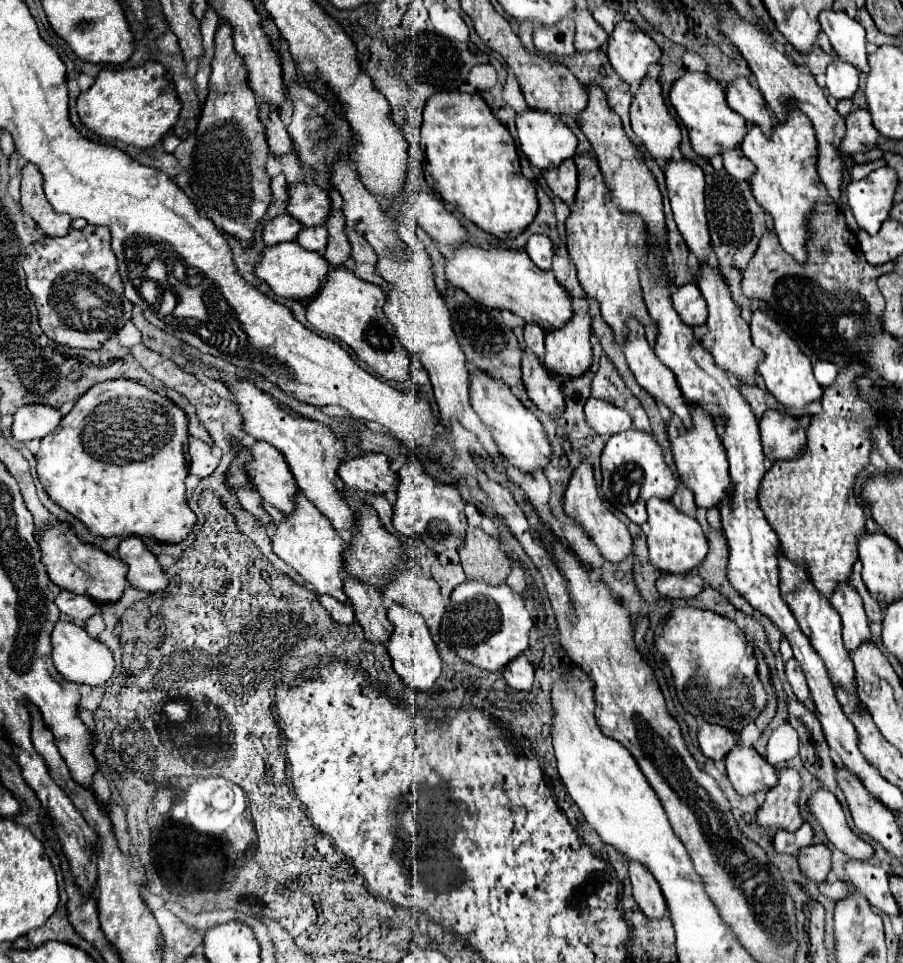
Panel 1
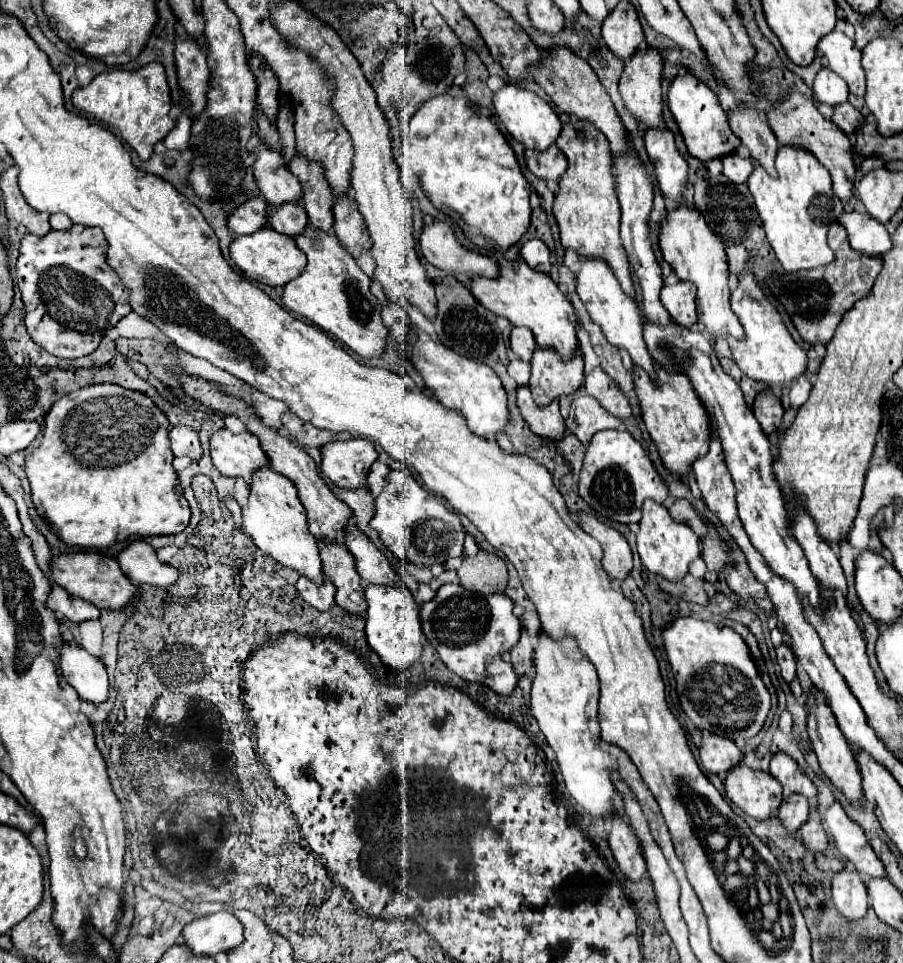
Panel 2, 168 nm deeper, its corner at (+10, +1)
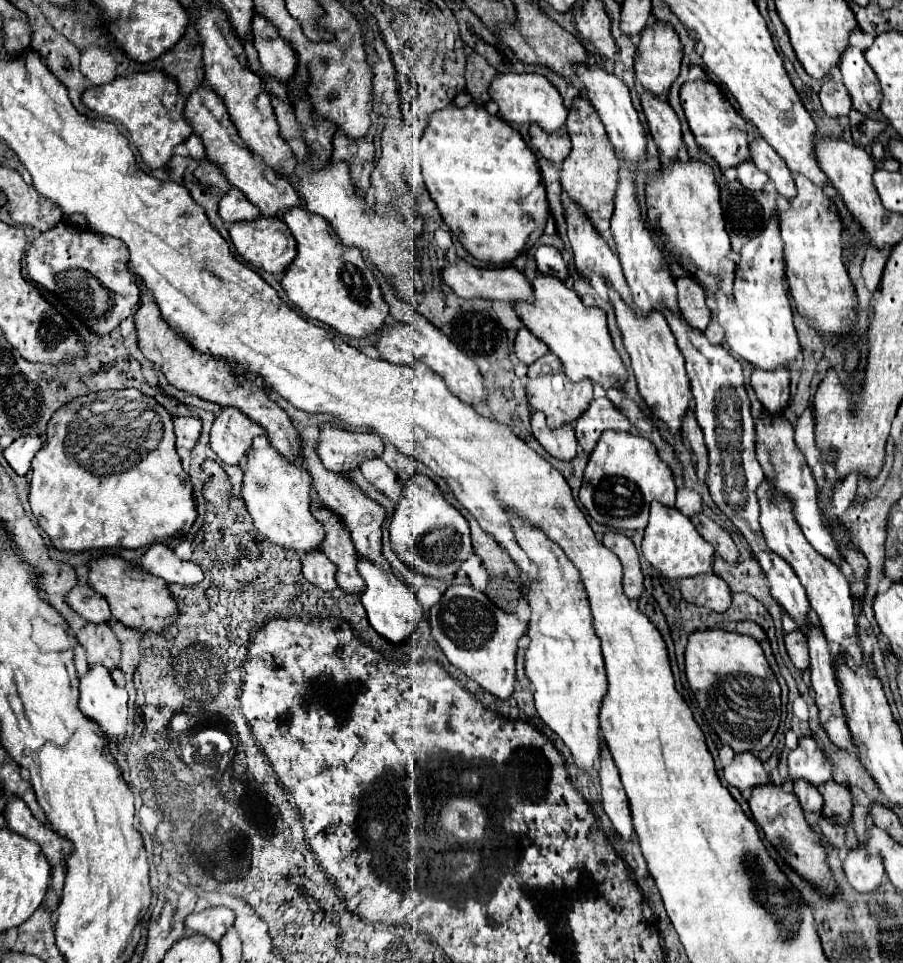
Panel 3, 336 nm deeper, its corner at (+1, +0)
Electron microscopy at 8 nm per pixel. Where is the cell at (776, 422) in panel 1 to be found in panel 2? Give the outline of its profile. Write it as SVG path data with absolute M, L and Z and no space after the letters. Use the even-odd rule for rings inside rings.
M772 390L760 392L754 400L752 410L754 410L754 416L756 416L758 424L762 426L764 434L772 434L778 430L782 416L784 416L784 408L780 404L780 398Z

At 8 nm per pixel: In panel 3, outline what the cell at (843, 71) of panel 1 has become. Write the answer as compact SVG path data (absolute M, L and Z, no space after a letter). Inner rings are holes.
M827 79L819 91L819 99L829 117L841 117L851 111L851 95L839 79Z

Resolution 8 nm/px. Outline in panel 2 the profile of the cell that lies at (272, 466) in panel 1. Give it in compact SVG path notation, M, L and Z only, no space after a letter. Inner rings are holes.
M220 428L210 436L210 456L212 464L224 476L242 476L248 484L254 470L268 466L268 458L260 448L258 436L250 432L234 434L228 428Z

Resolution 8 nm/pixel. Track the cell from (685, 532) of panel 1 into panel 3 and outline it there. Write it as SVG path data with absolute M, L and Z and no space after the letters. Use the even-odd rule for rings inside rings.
M653 501L649 525L647 525L645 537L643 537L643 555L663 577L683 579L683 577L695 577L695 575L705 573L711 567L715 551L713 551L711 543L707 543L697 533L697 529L689 521L689 517L685 517L675 507L667 507L667 505L661 505L659 501Z

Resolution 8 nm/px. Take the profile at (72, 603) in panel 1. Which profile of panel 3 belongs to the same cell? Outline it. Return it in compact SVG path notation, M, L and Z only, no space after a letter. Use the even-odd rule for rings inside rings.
M77 583L67 593L65 601L85 621L91 621L91 623L107 623L111 619L109 603L99 593L91 591L91 587L87 587L83 583Z

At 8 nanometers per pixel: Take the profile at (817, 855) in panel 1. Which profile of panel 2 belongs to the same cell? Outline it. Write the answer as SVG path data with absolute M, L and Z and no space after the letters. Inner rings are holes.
M812 804L810 806L810 818L808 822L800 828L800 836L804 840L804 846L812 852L824 852L828 846L828 834L822 826L820 814L818 814L818 806Z

